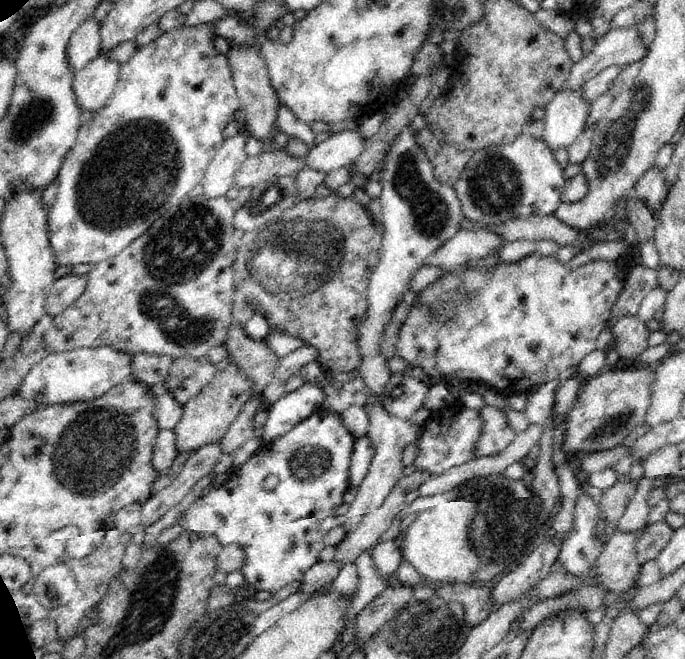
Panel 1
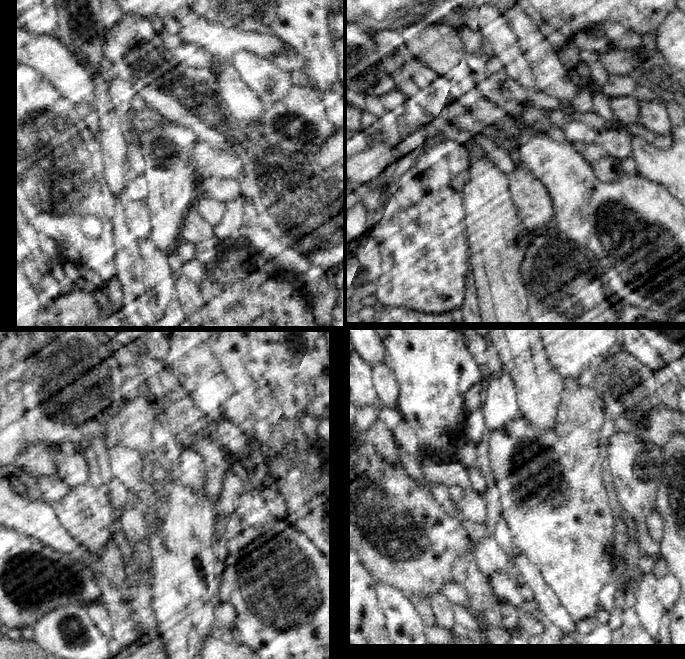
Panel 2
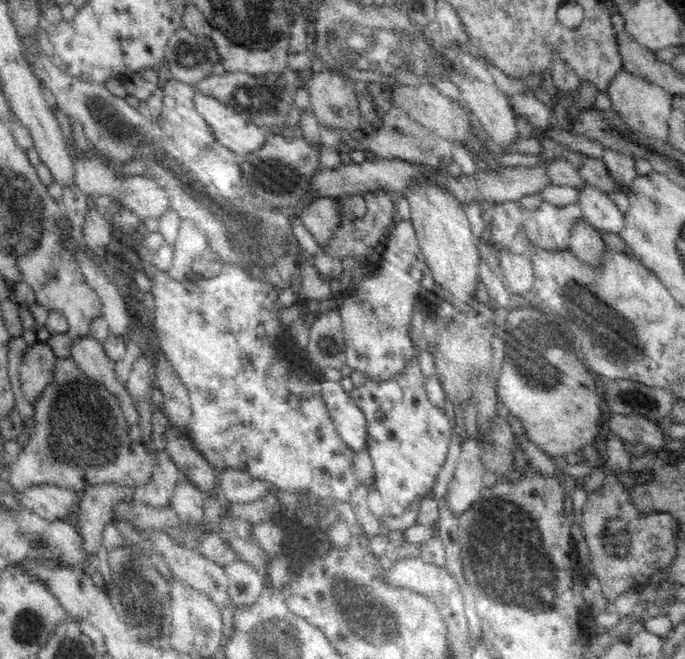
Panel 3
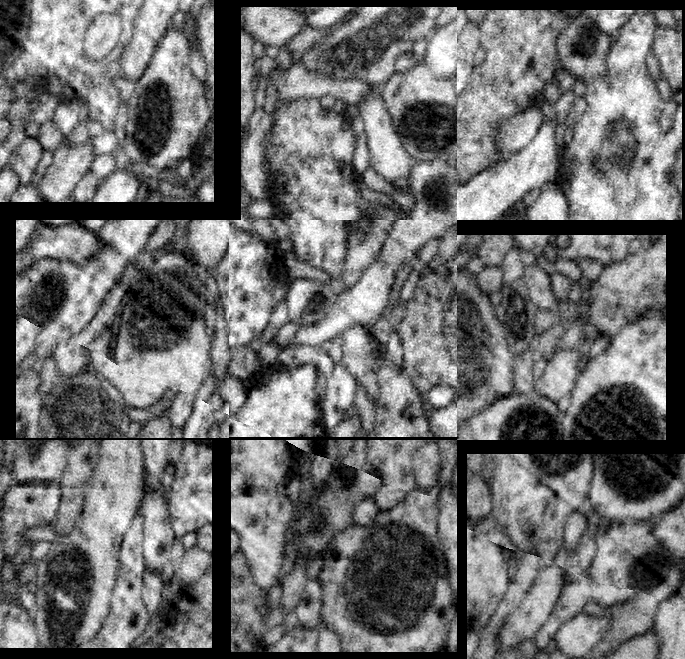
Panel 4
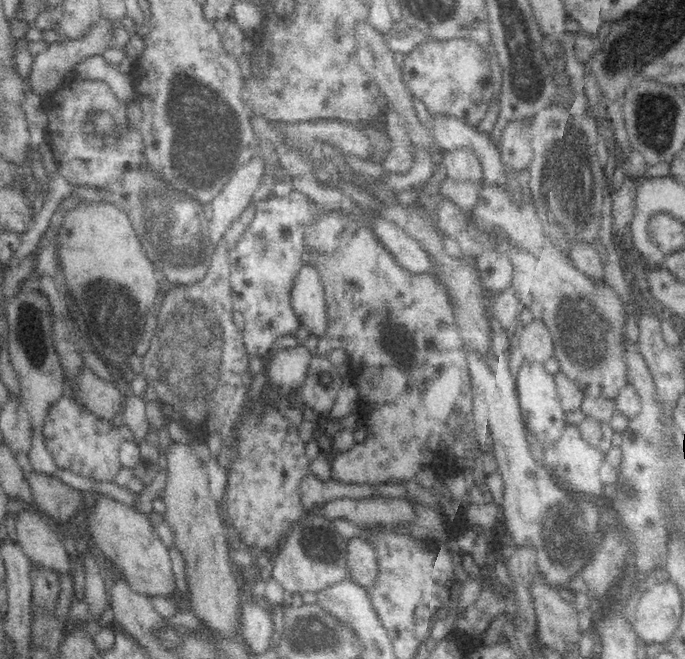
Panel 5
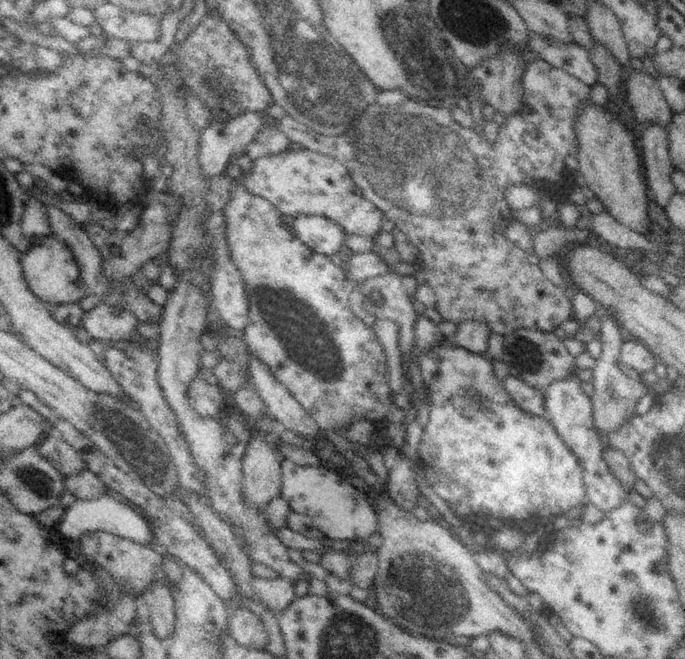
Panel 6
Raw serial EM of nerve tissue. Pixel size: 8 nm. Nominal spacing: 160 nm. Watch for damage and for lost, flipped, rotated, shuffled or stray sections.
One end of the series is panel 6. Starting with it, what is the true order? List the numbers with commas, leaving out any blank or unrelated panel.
6, 5, 3, 2, 4, 1

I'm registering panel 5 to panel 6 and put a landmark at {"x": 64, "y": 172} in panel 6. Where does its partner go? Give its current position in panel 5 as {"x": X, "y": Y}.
{"x": 368, "y": 45}

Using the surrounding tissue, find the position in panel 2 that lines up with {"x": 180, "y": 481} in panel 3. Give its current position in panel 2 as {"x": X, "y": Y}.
{"x": 178, "y": 437}

